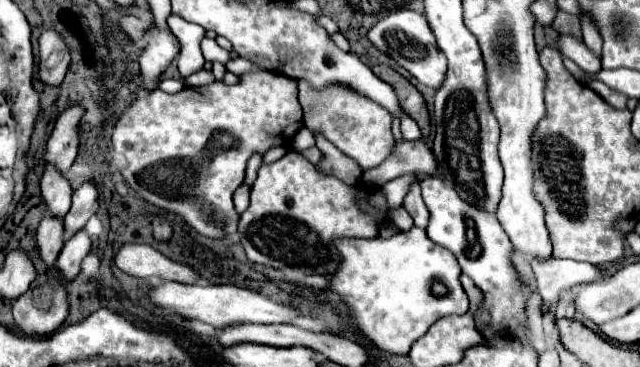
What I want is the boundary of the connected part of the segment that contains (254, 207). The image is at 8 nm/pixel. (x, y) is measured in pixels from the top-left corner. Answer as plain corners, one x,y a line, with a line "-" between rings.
288,152
284,158
272,164
264,164
258,170
258,178
250,190
250,206
240,216
238,232
242,236
242,246
246,256
254,264
264,264
272,268
298,268
304,274
330,276
338,268
338,252
330,246
332,238
354,236
354,238
374,238
378,236
378,226
370,224
358,206
354,204
354,186
344,184
334,176
324,176
296,152

